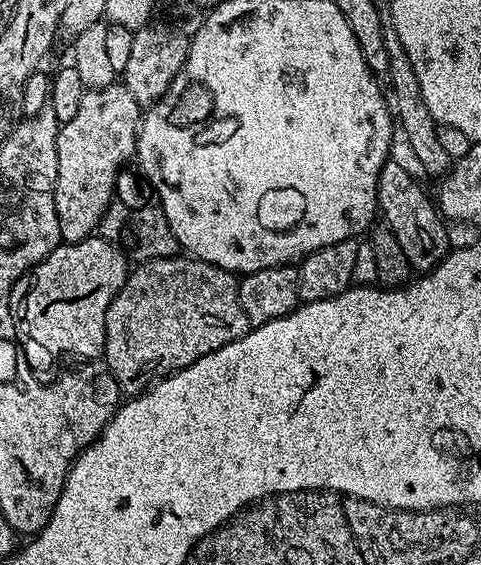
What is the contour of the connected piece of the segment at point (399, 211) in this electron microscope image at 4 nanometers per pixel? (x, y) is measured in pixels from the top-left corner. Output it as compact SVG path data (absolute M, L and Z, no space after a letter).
M387 161L380 169L378 178L378 209L385 226L400 241L404 257L408 257L415 272L431 271L452 250L450 235L446 232L447 220L438 210L435 200L426 196L426 191L414 180L414 175L402 163Z

